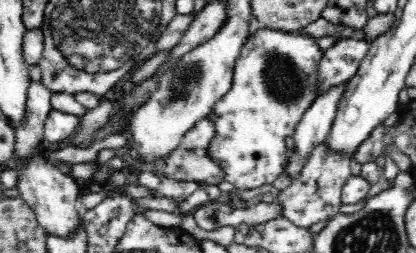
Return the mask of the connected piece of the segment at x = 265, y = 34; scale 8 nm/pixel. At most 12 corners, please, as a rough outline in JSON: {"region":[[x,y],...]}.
{"region":[[262,28],[207,115],[238,190],[272,184],[317,98],[316,38]]}

